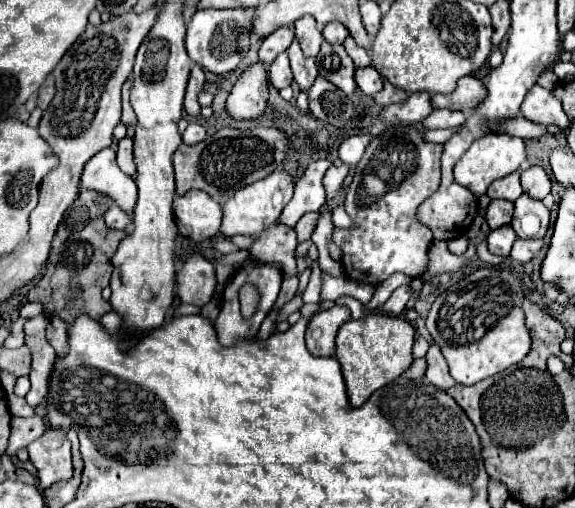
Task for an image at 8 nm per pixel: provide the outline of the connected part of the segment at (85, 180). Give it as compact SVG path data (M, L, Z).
M104 148L94 154L80 176L80 188L84 190L98 190L108 194L120 210L132 216L136 206L136 182L132 176L126 176L116 164L116 152L112 148Z

